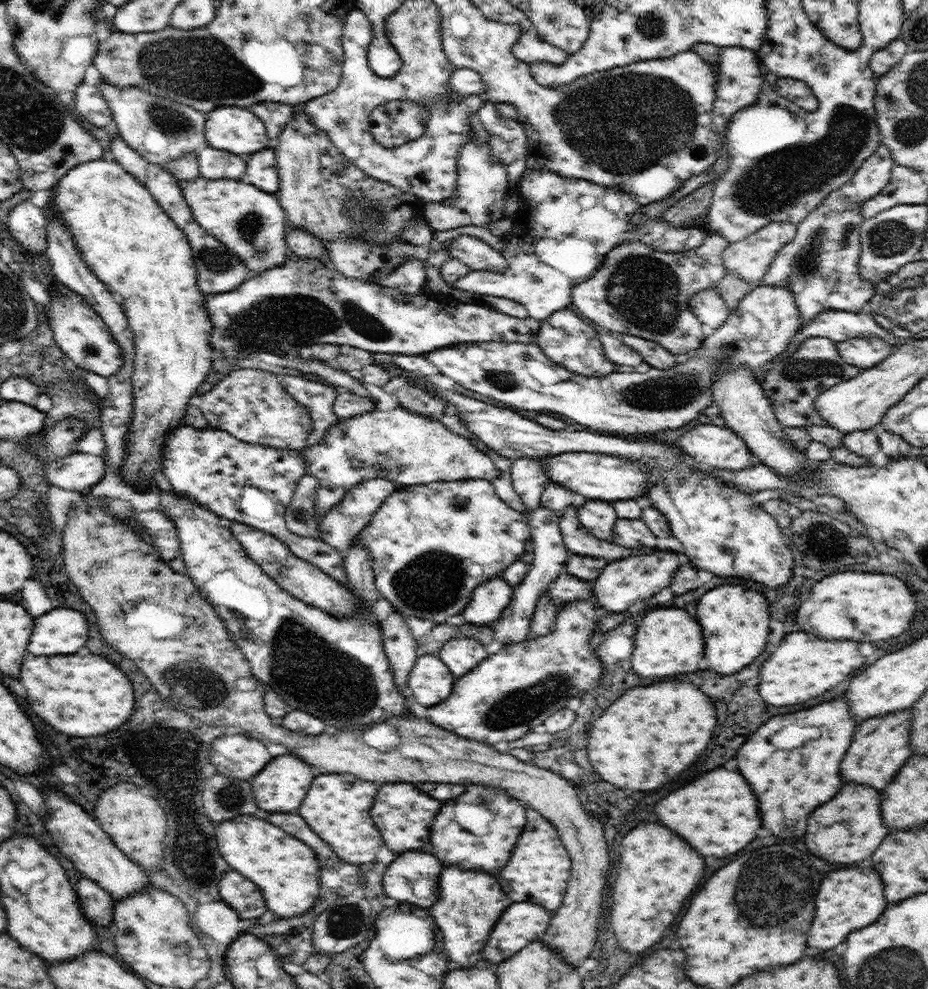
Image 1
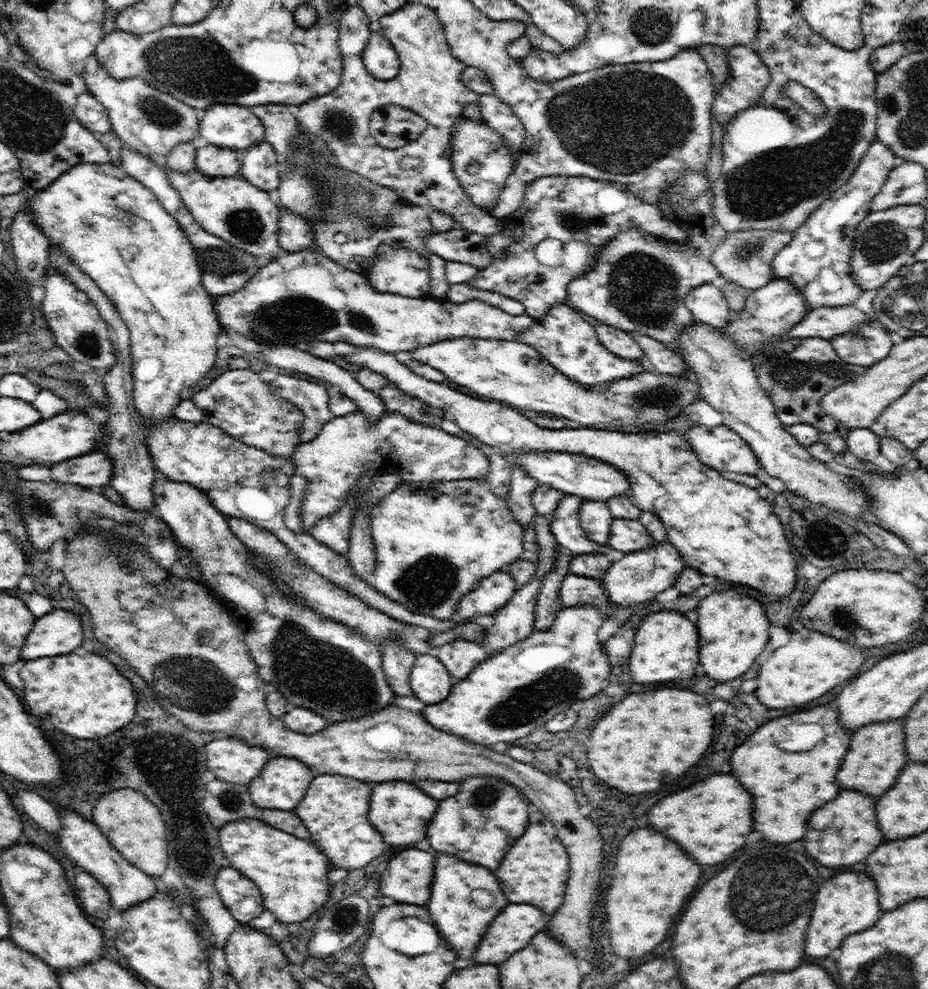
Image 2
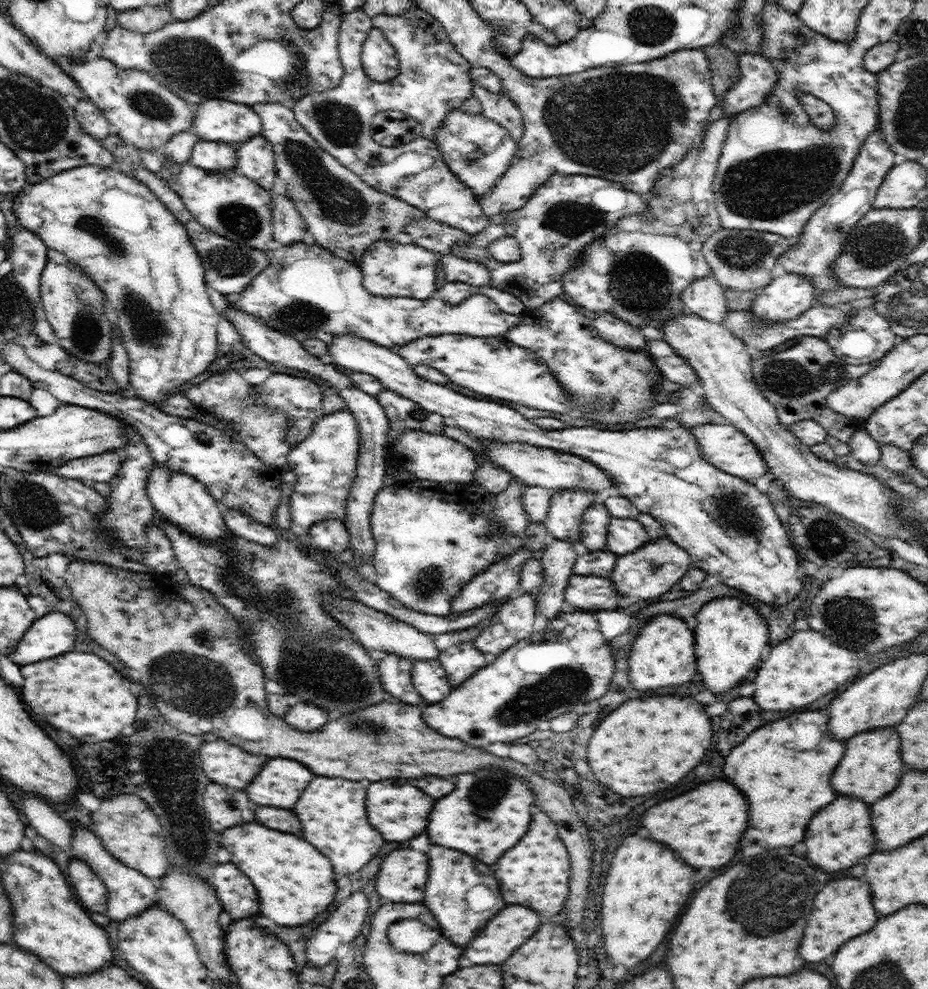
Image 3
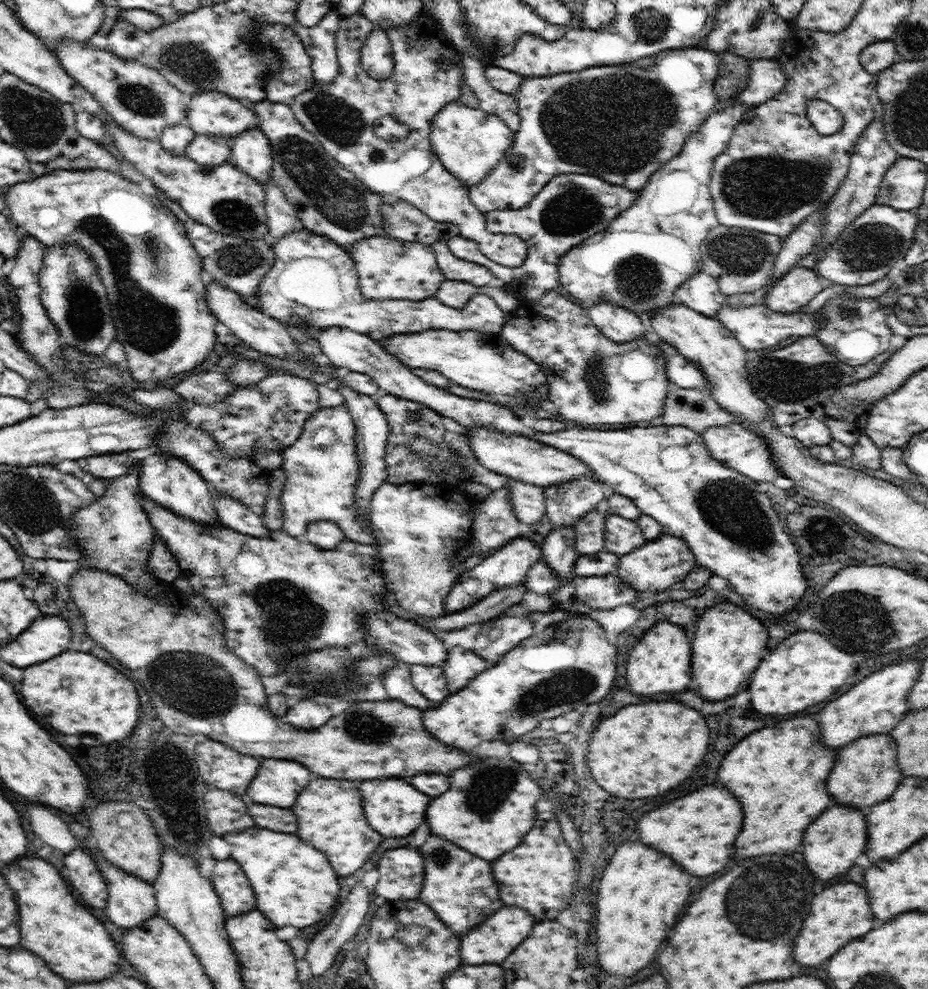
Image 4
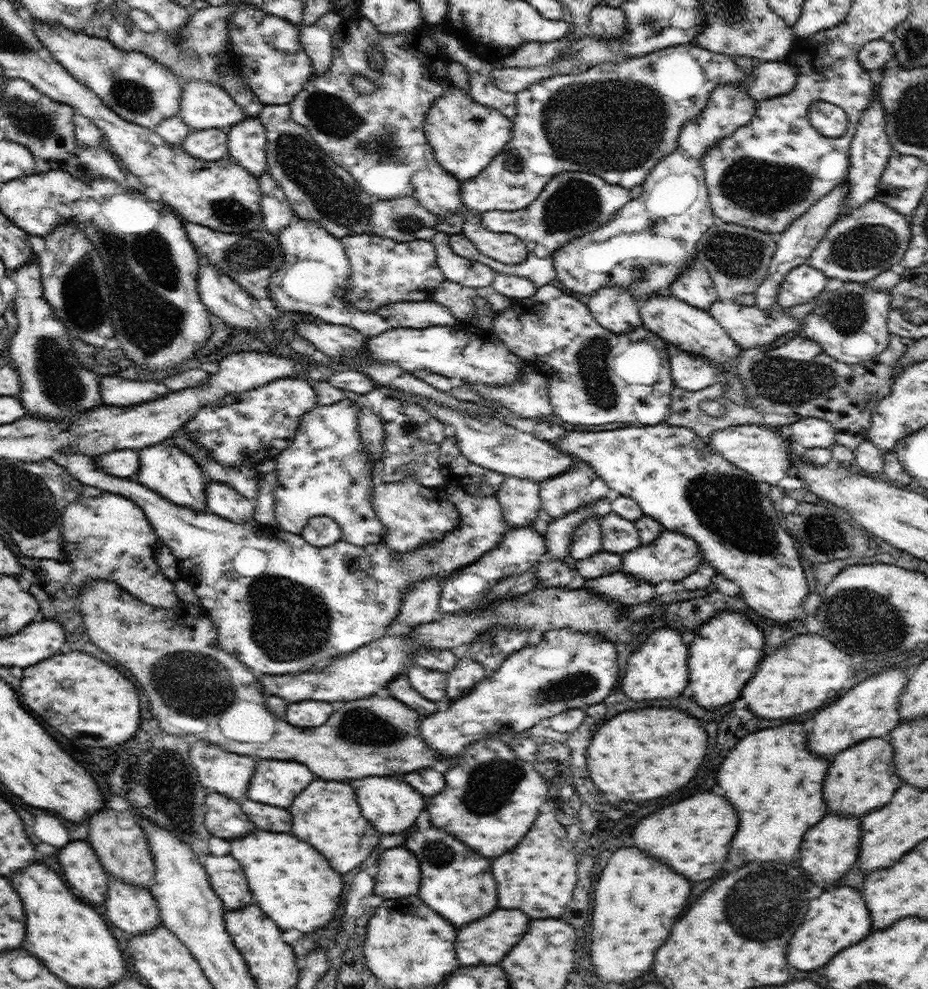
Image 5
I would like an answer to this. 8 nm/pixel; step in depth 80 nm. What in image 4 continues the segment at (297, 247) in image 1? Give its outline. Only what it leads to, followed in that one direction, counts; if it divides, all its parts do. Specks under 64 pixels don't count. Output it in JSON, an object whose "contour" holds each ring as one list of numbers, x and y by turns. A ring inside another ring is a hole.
{"contour":[[271,178,263,187,269,234,276,239,292,234,295,231,295,224,300,221,296,209,291,206,286,195]]}

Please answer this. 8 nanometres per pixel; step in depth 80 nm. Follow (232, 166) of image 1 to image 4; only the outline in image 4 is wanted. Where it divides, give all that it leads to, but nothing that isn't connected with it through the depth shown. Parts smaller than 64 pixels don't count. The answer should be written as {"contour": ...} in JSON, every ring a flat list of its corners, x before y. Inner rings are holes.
{"contour":[[195,133,185,155,202,165,218,166,231,161,231,141,225,136]]}

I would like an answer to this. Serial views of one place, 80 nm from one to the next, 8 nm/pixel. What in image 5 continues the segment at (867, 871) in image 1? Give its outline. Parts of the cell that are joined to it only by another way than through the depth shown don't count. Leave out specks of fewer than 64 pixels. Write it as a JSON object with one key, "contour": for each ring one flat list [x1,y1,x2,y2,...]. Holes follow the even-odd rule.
{"contour":[[842,886,830,892,824,892,820,898,810,900,810,910,800,924,800,928,794,932,794,938,790,940,788,948,788,962,796,970,814,970,830,962,830,958,844,950,846,946,852,946,854,942,860,942,866,938,872,930,870,912,866,908,866,902,862,894,850,886]]}

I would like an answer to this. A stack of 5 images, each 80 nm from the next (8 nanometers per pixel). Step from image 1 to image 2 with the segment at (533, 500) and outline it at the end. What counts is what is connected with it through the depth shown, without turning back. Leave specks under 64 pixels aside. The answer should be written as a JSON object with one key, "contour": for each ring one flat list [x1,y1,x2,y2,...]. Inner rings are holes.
{"contour":[[520,465,513,466,509,498,506,502,511,513,515,516,518,526,522,526,522,528,531,526,537,513,532,502,532,495,538,485,535,478,527,475]]}

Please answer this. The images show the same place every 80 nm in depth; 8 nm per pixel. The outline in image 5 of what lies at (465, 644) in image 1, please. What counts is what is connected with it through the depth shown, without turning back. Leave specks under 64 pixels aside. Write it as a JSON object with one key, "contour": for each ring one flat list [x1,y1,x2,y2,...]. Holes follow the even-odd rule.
{"contour":[[460,657,447,676,447,701,458,700,485,677,485,668,470,657]]}

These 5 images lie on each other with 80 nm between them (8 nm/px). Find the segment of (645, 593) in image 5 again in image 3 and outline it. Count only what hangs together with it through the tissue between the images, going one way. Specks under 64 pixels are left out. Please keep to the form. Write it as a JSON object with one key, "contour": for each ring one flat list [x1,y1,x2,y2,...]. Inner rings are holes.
{"contour":[[572,573,565,588,565,601,582,611,615,610,621,598,614,588,610,577]]}

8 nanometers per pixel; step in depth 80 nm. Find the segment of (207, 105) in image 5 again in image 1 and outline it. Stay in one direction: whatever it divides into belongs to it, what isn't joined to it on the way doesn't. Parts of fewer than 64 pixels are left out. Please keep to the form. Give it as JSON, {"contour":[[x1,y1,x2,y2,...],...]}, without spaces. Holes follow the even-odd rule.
{"contour":[[219,106,206,117,207,145,247,157,263,148,273,147,265,124,242,106]]}

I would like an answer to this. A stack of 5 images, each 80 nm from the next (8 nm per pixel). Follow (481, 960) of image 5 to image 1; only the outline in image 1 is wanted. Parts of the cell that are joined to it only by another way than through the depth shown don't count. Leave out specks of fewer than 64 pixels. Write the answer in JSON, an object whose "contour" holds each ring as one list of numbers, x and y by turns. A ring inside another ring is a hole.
{"contour":[[514,902,494,926,490,940,484,948,484,958,492,964,498,964,518,950,538,940,550,922,552,914,542,910,542,906,530,902]]}

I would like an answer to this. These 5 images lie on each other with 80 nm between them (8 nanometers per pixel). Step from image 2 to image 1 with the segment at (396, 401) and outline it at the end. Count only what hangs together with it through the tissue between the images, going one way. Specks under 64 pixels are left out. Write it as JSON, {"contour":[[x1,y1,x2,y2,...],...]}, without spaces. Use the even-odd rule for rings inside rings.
{"contour":[[404,375,392,377,383,389,388,394,395,395,398,407,406,408,412,414,420,414,424,418,438,421,444,416,446,402,436,398,434,394,430,394,430,391,424,390,424,388,412,386]]}

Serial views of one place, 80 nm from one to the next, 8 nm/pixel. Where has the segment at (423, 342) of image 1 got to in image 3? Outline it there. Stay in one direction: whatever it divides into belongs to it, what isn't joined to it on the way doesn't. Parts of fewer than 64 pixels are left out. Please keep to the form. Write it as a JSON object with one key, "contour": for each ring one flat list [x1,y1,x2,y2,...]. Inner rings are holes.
{"contour":[[301,240,294,244,284,244,271,250,269,266,259,272,242,294,234,297,231,304,248,314,259,316,268,326,294,337,296,332,312,335,314,332,326,332,332,336,353,334,364,340,375,342,384,348,394,348,408,344,423,336,439,334,469,334,472,336,502,336,524,321,522,314,508,314,485,294,473,294,456,306,449,305,438,296,418,300,401,296,376,296,363,285,361,268,350,264,347,260,334,256,327,248,323,248,314,240]]}

